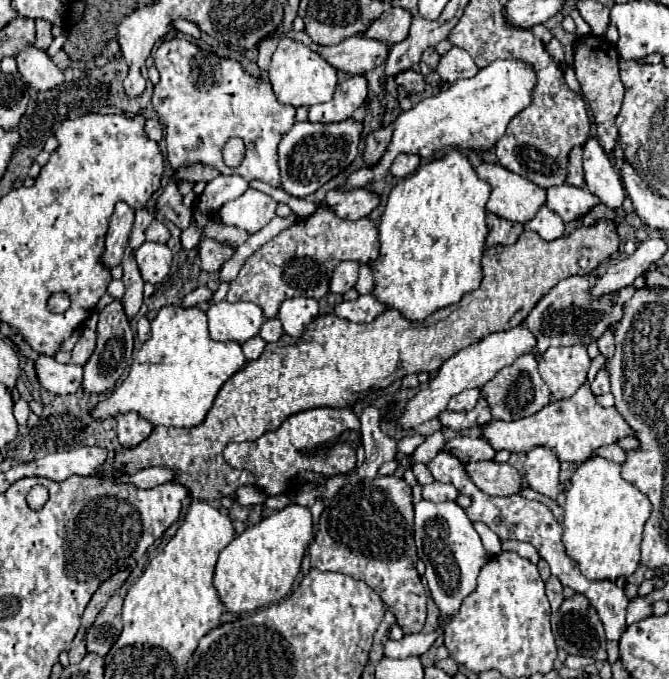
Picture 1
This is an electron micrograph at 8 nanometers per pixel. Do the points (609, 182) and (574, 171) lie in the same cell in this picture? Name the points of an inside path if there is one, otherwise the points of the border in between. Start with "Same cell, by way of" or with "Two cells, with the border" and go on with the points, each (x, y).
Two cells, with the border (583, 147), (582, 167), (584, 170), (584, 179), (586, 187)

